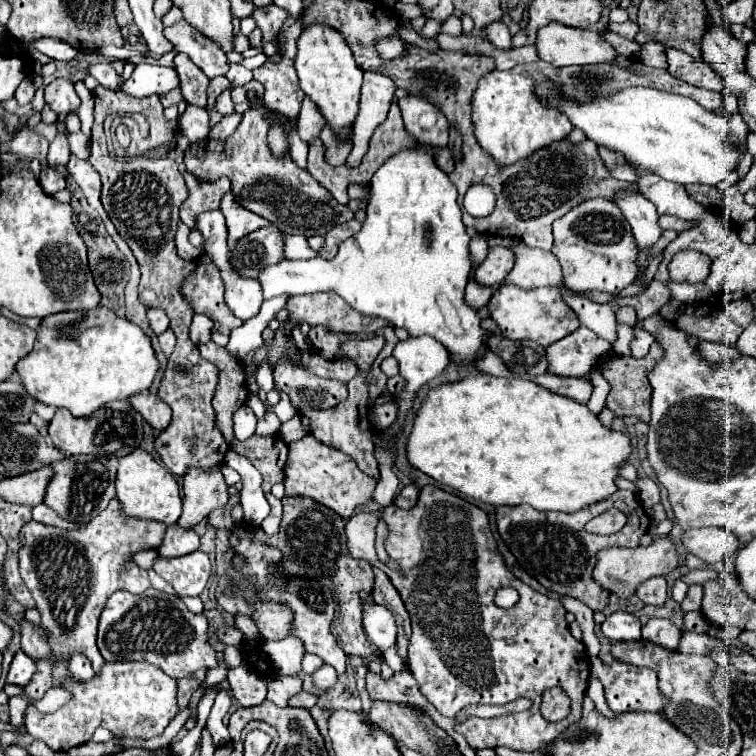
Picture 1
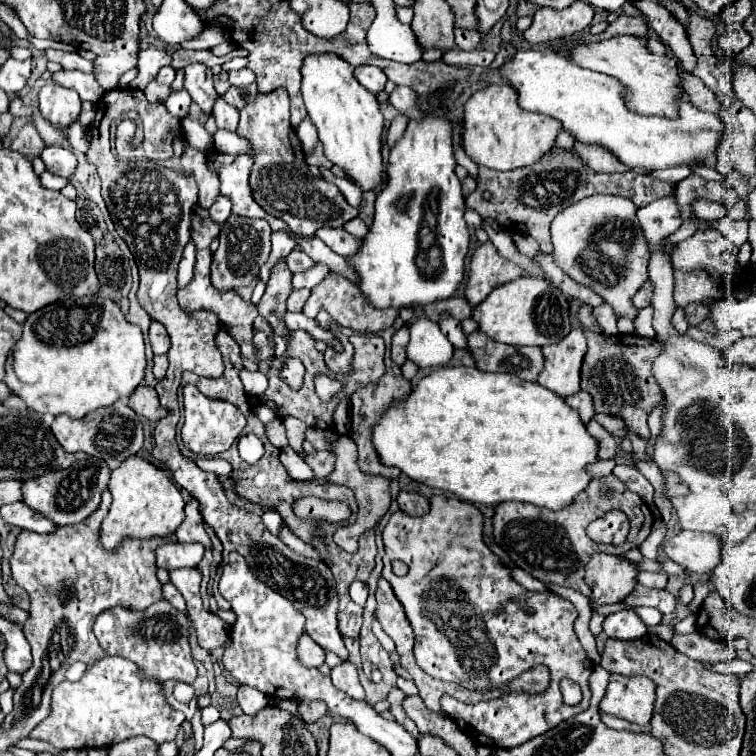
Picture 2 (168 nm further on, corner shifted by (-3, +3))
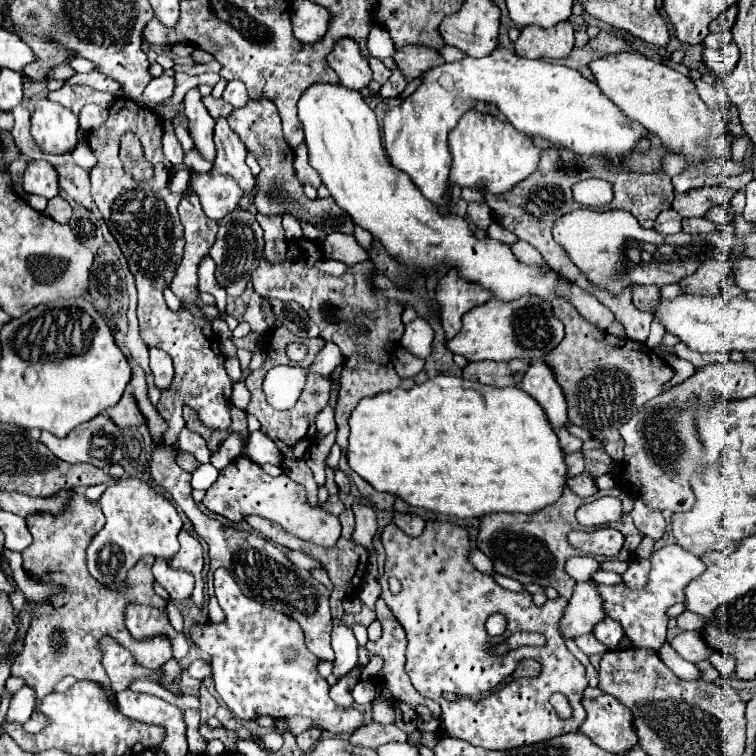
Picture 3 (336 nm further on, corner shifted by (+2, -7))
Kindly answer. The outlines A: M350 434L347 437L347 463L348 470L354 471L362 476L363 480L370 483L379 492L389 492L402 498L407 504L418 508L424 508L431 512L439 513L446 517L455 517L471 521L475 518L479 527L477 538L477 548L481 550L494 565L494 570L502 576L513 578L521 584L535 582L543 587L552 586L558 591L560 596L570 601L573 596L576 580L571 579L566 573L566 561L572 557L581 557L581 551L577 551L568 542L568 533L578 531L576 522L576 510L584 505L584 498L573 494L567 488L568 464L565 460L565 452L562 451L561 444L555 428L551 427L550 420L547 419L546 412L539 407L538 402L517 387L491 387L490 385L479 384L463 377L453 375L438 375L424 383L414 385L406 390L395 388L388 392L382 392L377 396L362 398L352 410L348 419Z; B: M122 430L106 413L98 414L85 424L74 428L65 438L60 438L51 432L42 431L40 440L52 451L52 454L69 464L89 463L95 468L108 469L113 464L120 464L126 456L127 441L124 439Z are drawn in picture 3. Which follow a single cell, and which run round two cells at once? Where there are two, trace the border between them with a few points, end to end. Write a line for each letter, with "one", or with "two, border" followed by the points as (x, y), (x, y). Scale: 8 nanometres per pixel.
A: two, border (566, 486), (553, 503), (535, 512), (493, 512), (486, 513), (476, 520)
B: one

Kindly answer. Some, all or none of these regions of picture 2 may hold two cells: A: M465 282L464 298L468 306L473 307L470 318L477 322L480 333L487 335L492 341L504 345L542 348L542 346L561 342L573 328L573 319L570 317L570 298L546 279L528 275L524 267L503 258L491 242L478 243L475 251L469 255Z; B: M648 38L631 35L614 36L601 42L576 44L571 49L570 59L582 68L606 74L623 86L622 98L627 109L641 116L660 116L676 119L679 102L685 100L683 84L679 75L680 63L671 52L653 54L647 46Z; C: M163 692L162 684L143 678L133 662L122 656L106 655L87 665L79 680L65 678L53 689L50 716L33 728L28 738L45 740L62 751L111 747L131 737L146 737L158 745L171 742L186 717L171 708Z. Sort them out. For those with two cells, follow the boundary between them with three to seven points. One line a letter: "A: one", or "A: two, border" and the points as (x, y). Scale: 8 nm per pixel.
A: two, border (526, 274), (497, 285), (473, 307)
B: one
C: one

